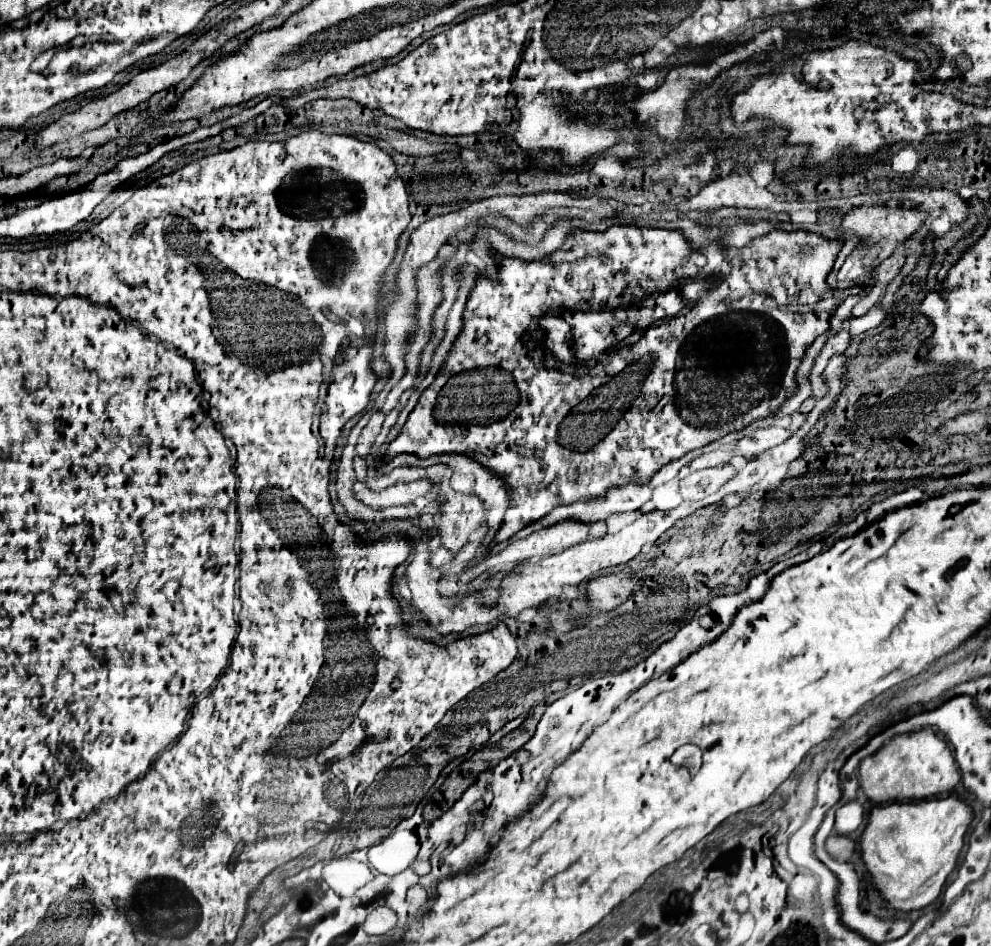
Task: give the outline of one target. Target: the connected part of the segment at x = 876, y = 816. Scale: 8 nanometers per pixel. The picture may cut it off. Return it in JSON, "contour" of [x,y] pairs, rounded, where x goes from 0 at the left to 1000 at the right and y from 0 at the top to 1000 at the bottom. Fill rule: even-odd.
{"contour":[[[965,838],[947,847],[894,849],[878,857],[878,868],[870,883],[870,908],[890,948],[910,963],[930,961],[942,955],[957,925],[967,912],[973,883],[983,866],[983,857]]]}

